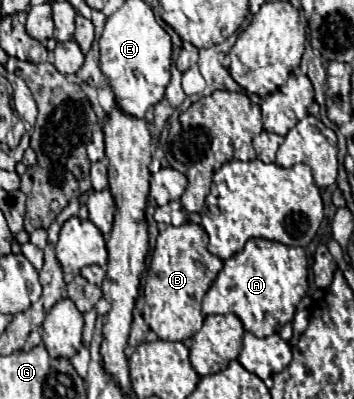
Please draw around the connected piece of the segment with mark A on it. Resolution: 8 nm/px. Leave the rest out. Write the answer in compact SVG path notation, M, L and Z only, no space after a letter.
M250 239L240 253L224 261L224 269L202 301L204 315L234 313L246 331L268 337L294 319L296 307L308 291L308 261L302 247L288 247L278 241Z

